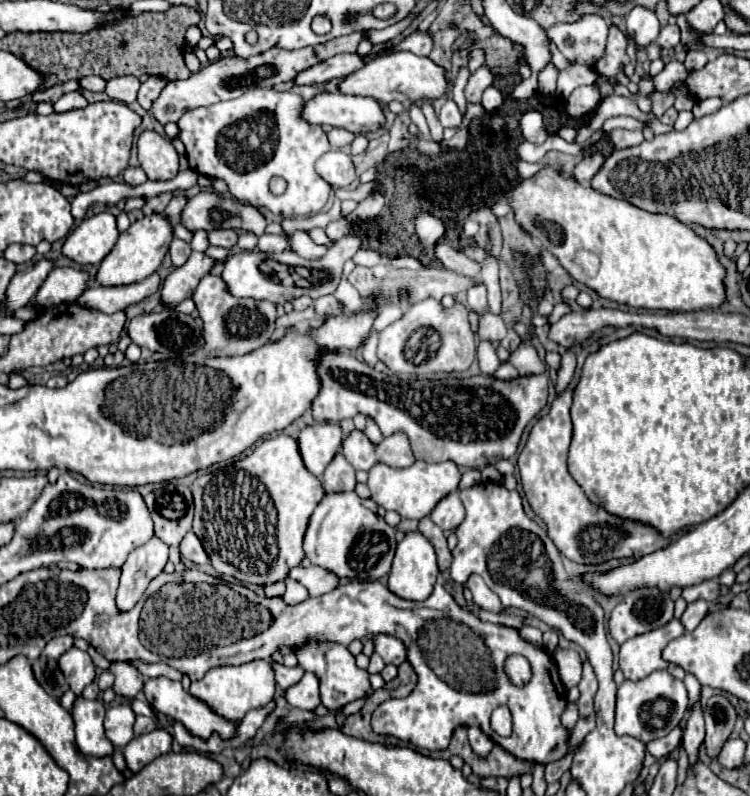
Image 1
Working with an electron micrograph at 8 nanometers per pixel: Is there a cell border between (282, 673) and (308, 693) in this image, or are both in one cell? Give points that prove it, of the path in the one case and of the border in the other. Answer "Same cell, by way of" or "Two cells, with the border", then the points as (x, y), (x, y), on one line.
Two cells, with the border (285, 692), (290, 687), (292, 687), (292, 685), (296, 685), (296, 683), (299, 683), (302, 680), (302, 677), (304, 676), (305, 672)

